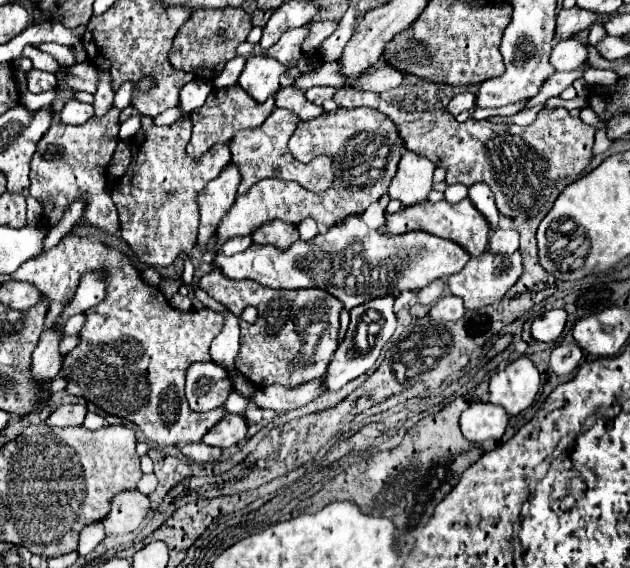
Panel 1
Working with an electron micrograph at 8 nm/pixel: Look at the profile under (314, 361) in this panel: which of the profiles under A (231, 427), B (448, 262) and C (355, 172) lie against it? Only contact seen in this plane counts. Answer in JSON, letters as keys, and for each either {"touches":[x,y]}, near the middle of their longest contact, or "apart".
{"A":"apart","B":{"touches":[280,288]},"C":"apart"}

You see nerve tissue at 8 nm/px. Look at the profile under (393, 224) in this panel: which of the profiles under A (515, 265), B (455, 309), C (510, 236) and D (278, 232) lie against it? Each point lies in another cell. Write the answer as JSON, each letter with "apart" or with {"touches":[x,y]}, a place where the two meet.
{"A":{"touches":[479,255]},"B":"apart","C":{"touches":[488,241]},"D":"apart"}

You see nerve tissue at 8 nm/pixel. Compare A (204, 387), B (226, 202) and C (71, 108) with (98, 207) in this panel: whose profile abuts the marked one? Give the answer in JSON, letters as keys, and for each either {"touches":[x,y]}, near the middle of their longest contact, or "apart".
{"A":"apart","B":"apart","C":{"touches":[74,125]}}

